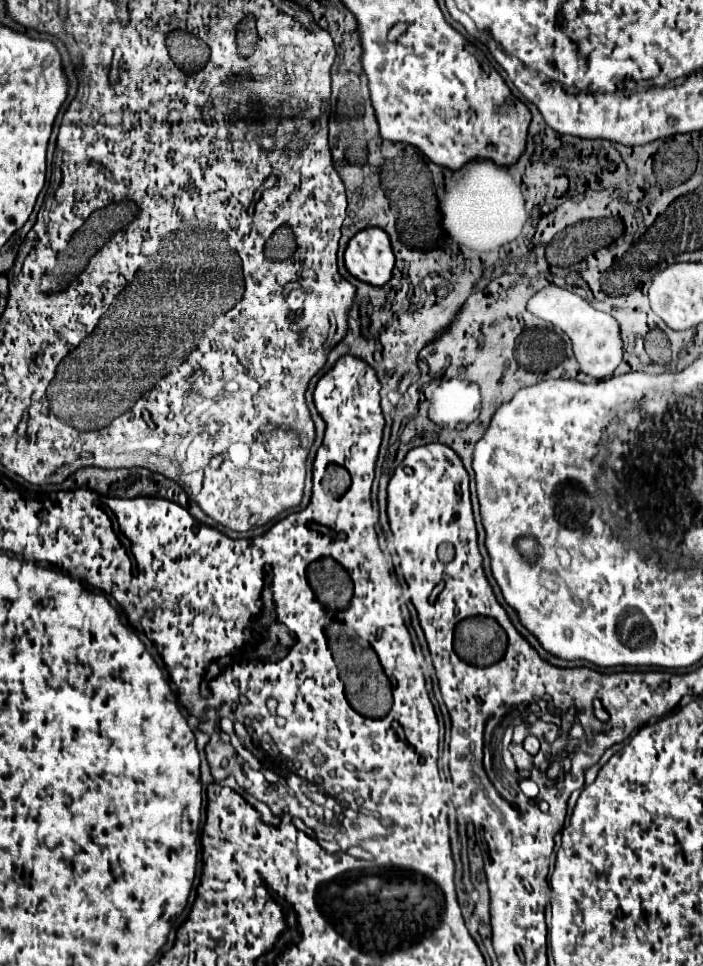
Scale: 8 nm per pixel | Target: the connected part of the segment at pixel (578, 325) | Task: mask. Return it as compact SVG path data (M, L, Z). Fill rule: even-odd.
M545 286L529 298L527 310L533 316L551 322L553 326L559 326L571 338L575 358L579 360L579 366L587 376L595 380L607 378L621 364L623 350L621 350L617 320L605 312L595 310L591 304L587 304L581 296L573 294L571 290L559 286Z

